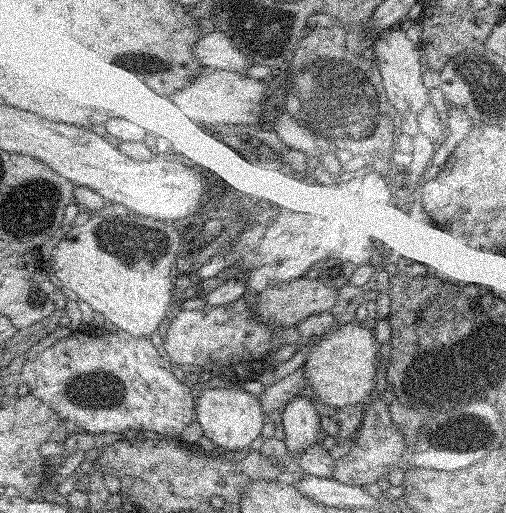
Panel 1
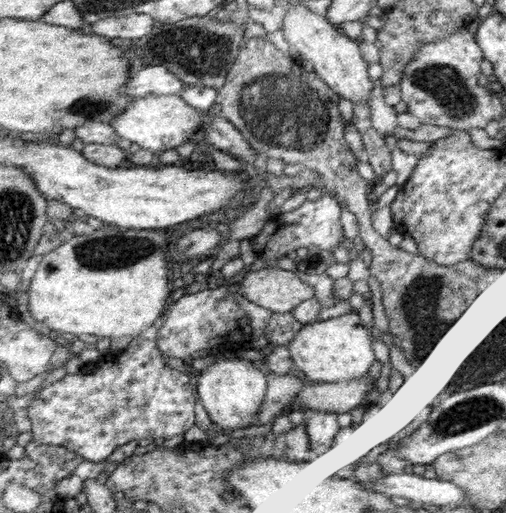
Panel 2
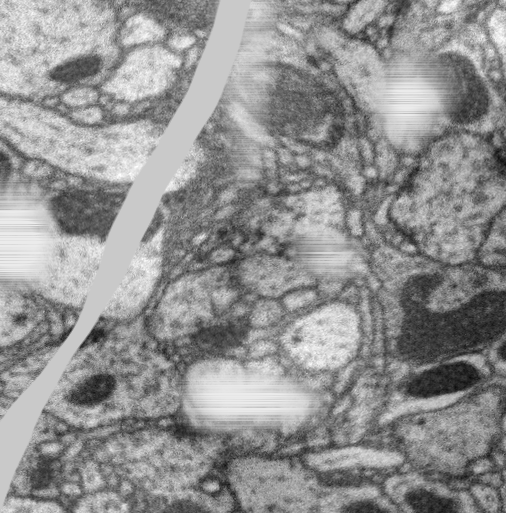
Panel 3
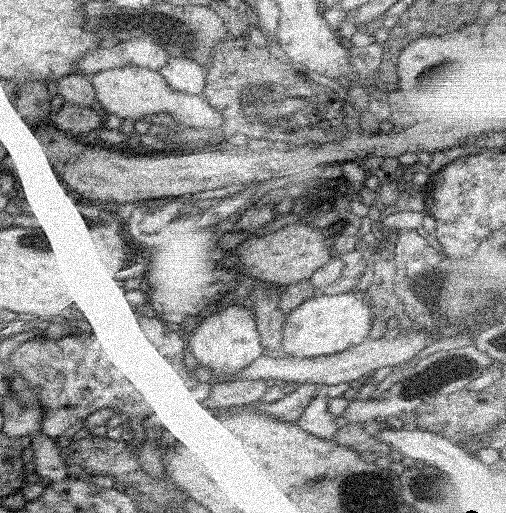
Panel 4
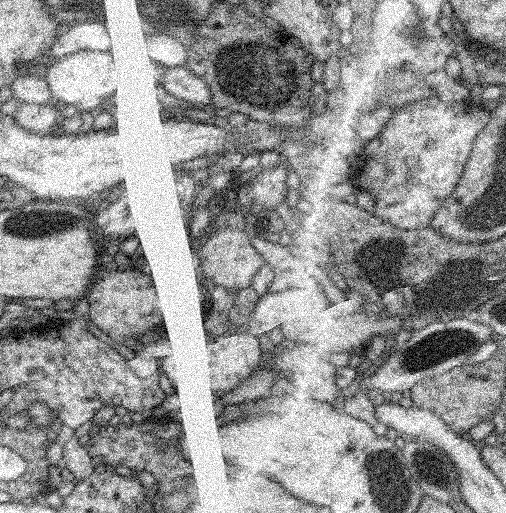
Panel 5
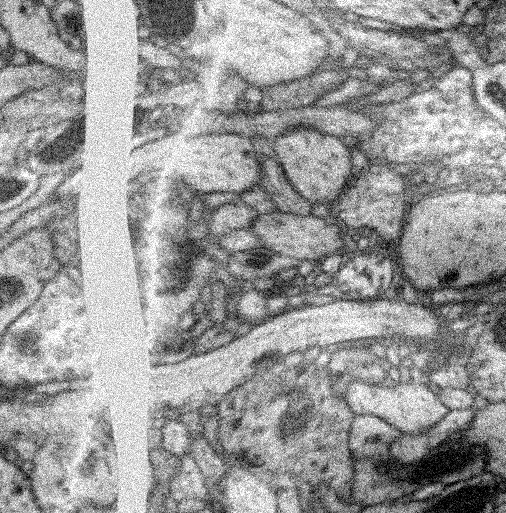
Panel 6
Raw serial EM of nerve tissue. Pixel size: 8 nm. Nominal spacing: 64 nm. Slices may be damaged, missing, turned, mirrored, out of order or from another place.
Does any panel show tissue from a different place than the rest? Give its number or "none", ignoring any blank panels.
none

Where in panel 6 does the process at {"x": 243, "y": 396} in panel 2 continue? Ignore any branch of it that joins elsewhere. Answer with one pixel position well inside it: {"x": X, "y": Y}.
{"x": 314, "y": 164}

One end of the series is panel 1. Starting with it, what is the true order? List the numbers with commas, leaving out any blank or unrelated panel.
1, 3, 2, 5, 4, 6

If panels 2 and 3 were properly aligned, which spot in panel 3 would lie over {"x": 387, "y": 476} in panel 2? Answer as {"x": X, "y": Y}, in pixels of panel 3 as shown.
{"x": 341, "y": 448}

